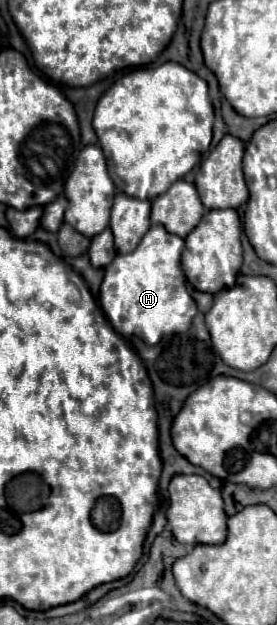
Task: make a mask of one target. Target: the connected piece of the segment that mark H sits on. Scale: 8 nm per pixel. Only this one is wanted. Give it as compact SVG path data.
M152 226L148 234L142 238L142 242L136 246L136 250L128 254L118 254L112 262L112 266L106 268L104 282L100 286L100 306L112 324L112 328L120 336L138 336L146 344L158 344L162 336L168 334L182 334L192 326L192 318L198 312L196 300L186 290L186 276L180 266L184 240L176 234L166 232L164 226Z

